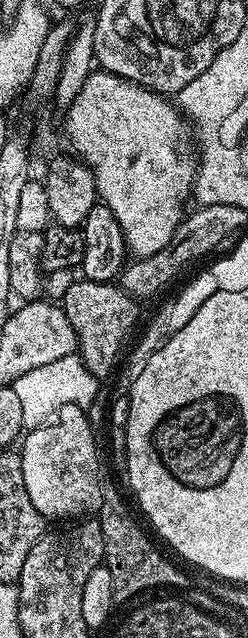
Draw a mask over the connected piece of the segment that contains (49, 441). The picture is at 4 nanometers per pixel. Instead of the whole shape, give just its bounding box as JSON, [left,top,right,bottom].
[18,404,102,520]

